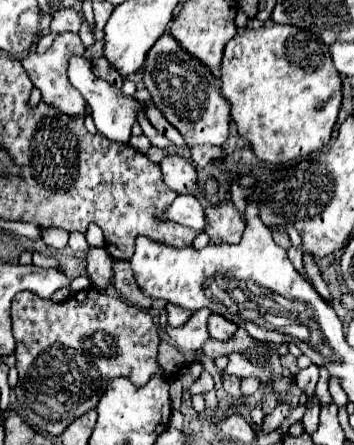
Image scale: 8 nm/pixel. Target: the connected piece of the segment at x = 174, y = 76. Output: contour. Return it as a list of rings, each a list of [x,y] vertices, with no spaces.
[[[164,33],[148,53],[148,59],[144,61],[144,85],[150,91],[156,107],[180,131],[188,147],[222,147],[222,143],[228,139],[230,107],[220,95],[220,81],[214,79],[214,75],[202,63],[198,63],[198,59],[184,53],[170,33]]]

